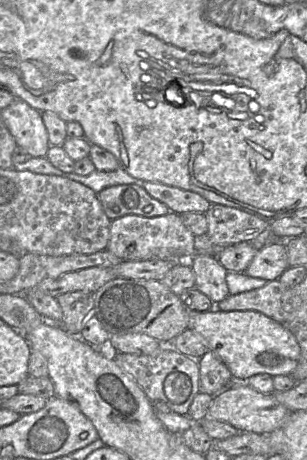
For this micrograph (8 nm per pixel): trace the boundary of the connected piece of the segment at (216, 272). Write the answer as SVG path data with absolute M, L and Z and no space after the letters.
M196 253L188 261L195 274L195 288L217 304L229 296L227 270L212 253Z

